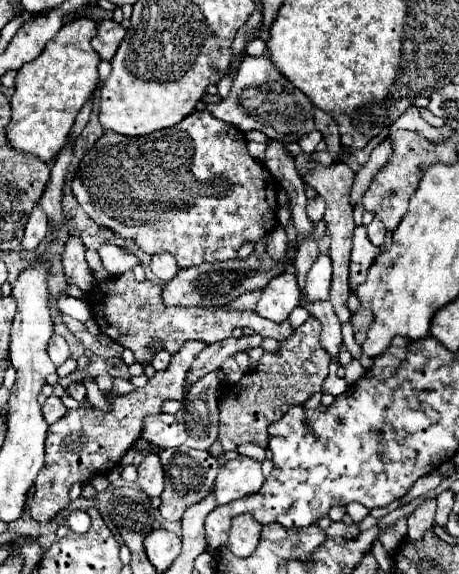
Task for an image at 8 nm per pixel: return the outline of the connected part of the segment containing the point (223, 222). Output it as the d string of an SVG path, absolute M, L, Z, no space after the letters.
M194 111L192 115L188 115L184 121L180 121L178 125L174 127L168 127L168 129L160 129L160 133L150 133L150 135L144 135L144 137L124 137L120 133L112 133L112 131L106 131L88 151L86 155L82 157L80 161L80 167L72 179L72 195L74 199L82 205L82 209L100 225L100 227L108 227L112 229L116 235L124 237L124 239L130 239L136 243L138 249L142 249L144 253L148 255L154 255L154 253L170 253L176 257L178 265L182 269L188 269L188 267L196 267L200 263L216 263L216 261L228 261L228 259L234 259L240 245L246 243L246 241L256 241L260 237L264 237L266 229L270 229L270 225L274 223L274 207L276 207L276 183L272 181L272 175L270 171L260 165L258 161L254 161L248 151L246 151L246 137L244 133L240 133L240 129L212 117L208 111Z

